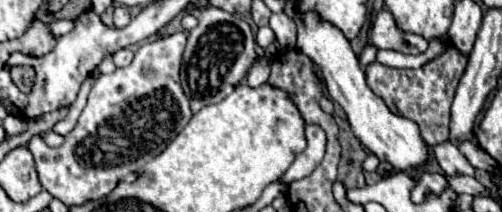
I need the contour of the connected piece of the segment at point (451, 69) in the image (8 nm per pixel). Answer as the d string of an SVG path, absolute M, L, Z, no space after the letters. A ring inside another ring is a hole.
M447 45L441 57L429 61L419 69L393 69L375 61L365 67L365 75L371 91L381 97L393 113L415 121L427 145L435 147L449 139L449 107L455 95L455 87L465 73L465 67L467 55L461 55L453 45Z

